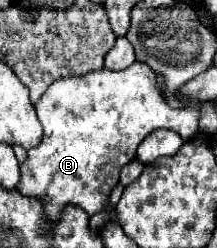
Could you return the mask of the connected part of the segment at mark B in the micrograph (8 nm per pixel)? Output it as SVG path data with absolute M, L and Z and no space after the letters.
M133 63L123 71L99 69L83 77L57 79L43 93L43 99L35 103L37 117L43 125L43 139L39 147L27 151L29 157L25 163L21 163L21 181L17 191L23 195L39 197L45 203L45 213L51 219L57 219L59 211L67 203L75 203L83 207L89 215L103 211L107 207L109 193L119 183L121 167L135 159L135 151L139 143L153 129L171 129L185 141L199 131L199 107L191 105L183 109L173 109L163 99L165 97L157 87L157 75L145 63Z

